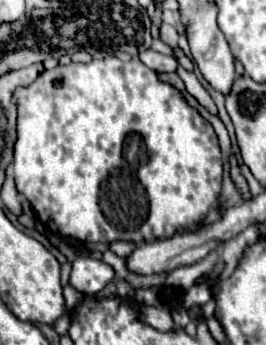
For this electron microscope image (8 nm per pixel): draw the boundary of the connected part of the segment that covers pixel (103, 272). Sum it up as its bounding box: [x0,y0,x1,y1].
[69,258,113,294]

